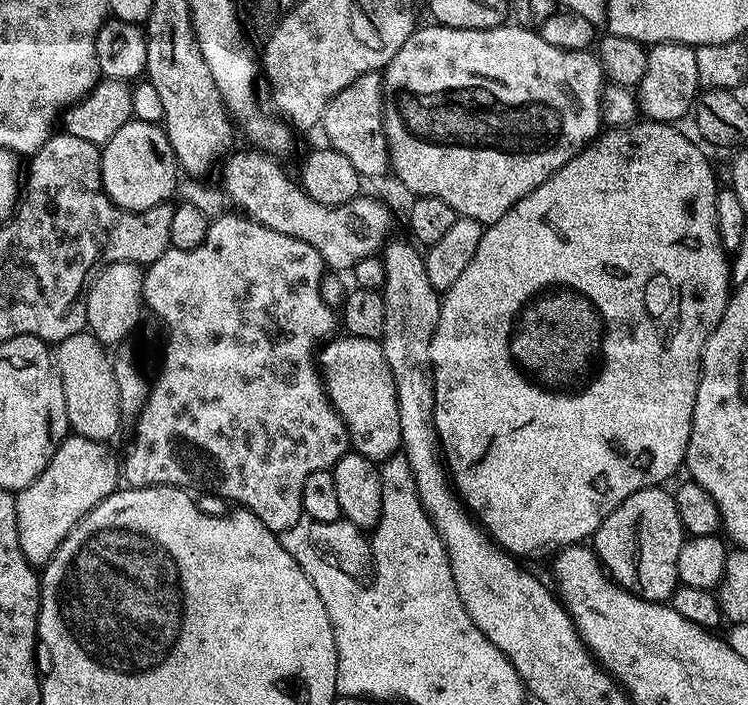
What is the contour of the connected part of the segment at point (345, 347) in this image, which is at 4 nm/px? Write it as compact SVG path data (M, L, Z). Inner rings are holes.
M347 334L329 339L318 354L318 366L325 392L347 428L349 445L373 462L382 462L400 448L401 422L398 419L397 392L386 362L383 345L368 338Z

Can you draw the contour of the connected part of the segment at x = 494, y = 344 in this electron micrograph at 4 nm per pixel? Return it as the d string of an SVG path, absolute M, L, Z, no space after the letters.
M644 118L623 128L609 127L607 130L601 131L592 143L584 145L583 150L577 156L570 158L570 162L566 162L566 166L562 166L550 178L546 178L546 182L542 182L542 186L538 186L533 192L526 194L526 198L522 198L513 208L506 210L506 214L502 214L502 218L498 218L498 222L489 224L483 229L480 233L481 242L478 244L477 253L474 254L462 274L455 279L454 284L443 293L440 301L438 326L432 335L432 380L436 384L434 422L440 435L440 447L450 473L450 479L456 491L460 493L460 499L464 501L468 511L504 551L512 553L517 558L525 558L524 556L538 551L539 548L559 550L565 546L587 541L596 535L598 526L602 526L604 519L615 508L622 506L622 502L626 502L626 498L630 498L630 494L643 488L667 485L669 483L667 480L679 468L681 471L684 464L684 455L688 449L690 430L694 422L694 398L698 398L702 354L710 334L718 326L728 305L732 274L729 253L724 251L718 234L718 218L716 217L718 183L716 184L715 178L712 177L712 164L704 157L703 150L705 151L705 149L691 135L689 135L690 137L683 136L676 128L679 127L672 122Z

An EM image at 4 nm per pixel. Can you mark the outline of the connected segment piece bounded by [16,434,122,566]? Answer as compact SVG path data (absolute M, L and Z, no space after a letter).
M69 434L58 446L54 458L50 458L46 470L42 470L42 474L38 474L38 478L34 478L30 486L16 493L18 542L22 546L22 554L26 554L33 566L47 564L48 559L58 550L58 546L62 546L70 530L74 530L77 522L86 514L90 514L90 510L94 510L94 506L98 506L109 494L117 491L122 480L122 468L118 463L118 456L116 460L115 454L108 448L111 447L107 443Z

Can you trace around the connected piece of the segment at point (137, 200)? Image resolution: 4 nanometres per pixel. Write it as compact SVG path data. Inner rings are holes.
M131 119L103 145L100 169L106 194L119 208L131 212L169 203L176 196L178 165L170 138L159 124ZM177 172L177 174L176 174Z

